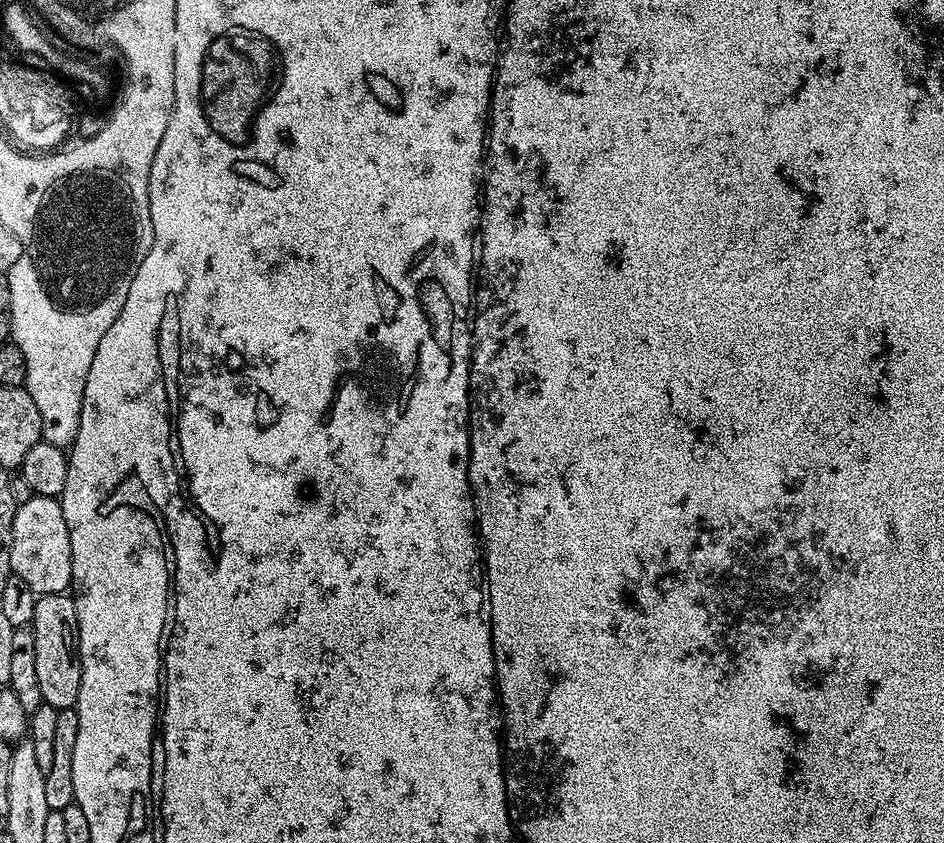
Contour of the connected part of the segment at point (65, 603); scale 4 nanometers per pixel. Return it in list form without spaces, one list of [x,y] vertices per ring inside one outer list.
[[[62,592],[39,597],[30,627],[34,634],[34,667],[38,669],[38,686],[42,689],[44,703],[57,710],[75,708],[78,686],[82,682],[75,599]]]

